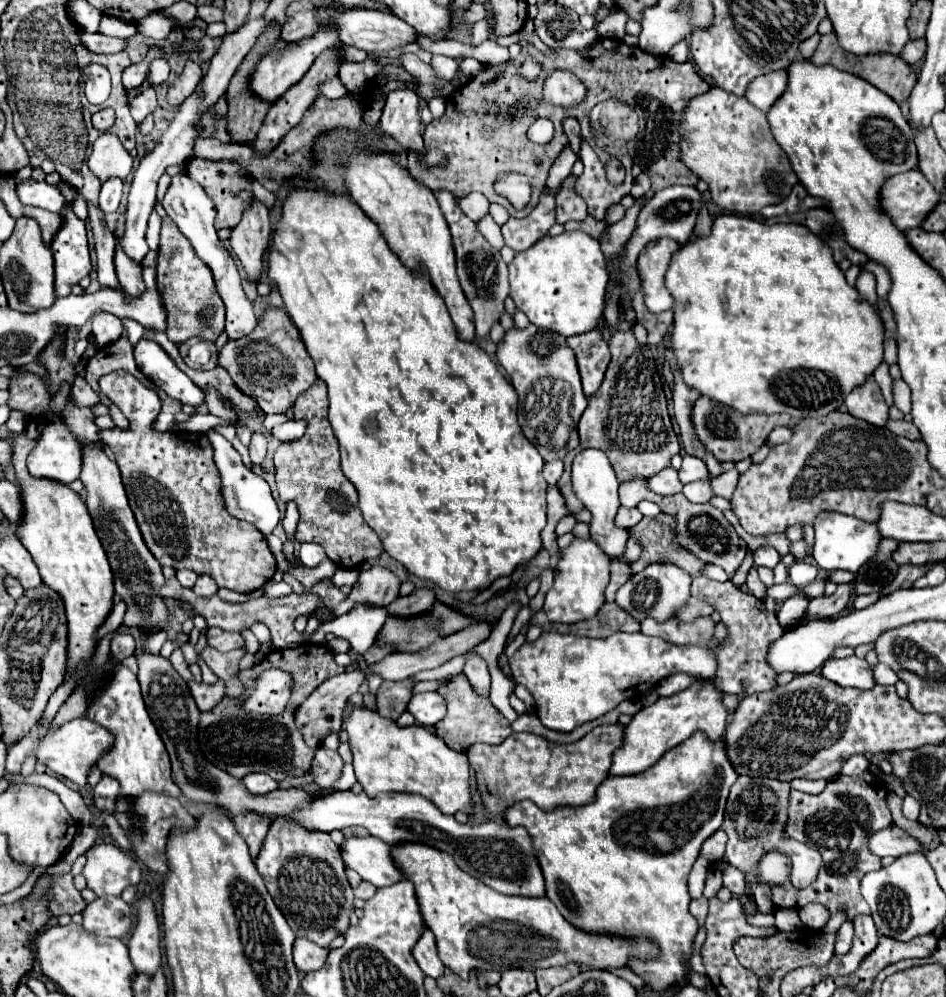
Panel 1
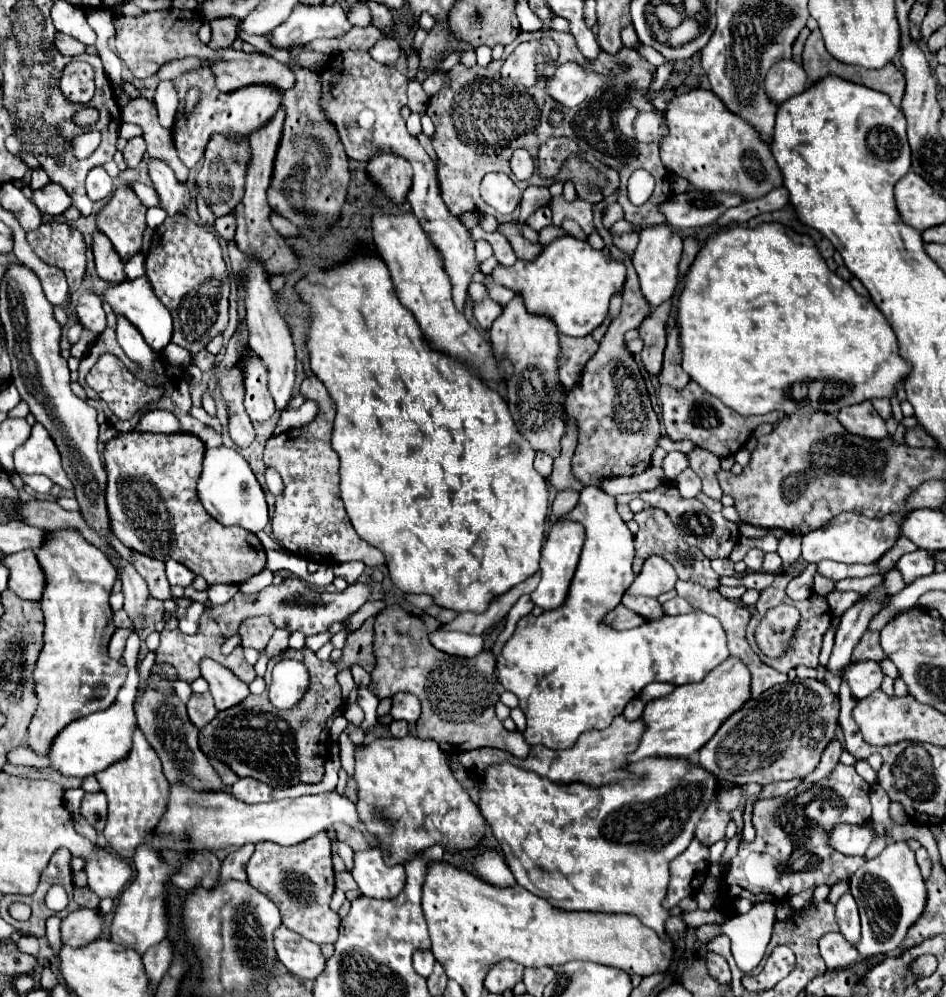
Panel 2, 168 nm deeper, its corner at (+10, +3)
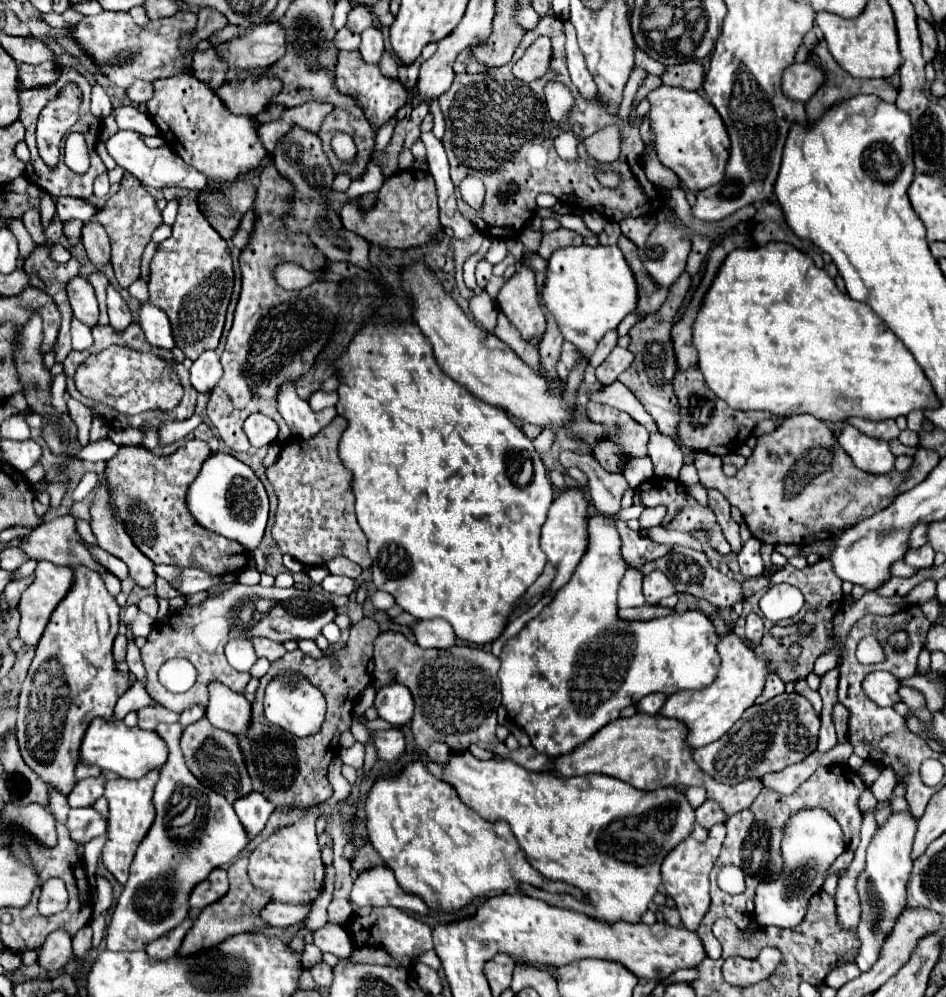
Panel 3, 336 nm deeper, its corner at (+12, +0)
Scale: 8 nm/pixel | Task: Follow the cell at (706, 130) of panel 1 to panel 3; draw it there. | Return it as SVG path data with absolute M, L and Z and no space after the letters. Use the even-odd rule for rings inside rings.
M665 84L651 90L647 100L651 104L647 116L655 132L655 148L661 164L673 170L691 192L701 192L721 182L729 160L729 136L717 110L697 92Z

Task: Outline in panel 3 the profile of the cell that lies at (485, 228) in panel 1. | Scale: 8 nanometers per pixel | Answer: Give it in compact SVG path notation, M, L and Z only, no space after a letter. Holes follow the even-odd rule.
M481 260L479 264L477 264L477 272L475 272L475 276L477 276L477 286L479 288L485 288L485 284L489 282L489 278L491 278L491 264L487 262L487 260Z

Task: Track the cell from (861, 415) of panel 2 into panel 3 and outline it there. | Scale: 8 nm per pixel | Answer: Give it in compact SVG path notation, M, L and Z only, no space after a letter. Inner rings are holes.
M845 426L839 434L839 444L851 456L853 464L867 474L889 474L889 470L893 470L895 456L883 440L867 438L853 426Z

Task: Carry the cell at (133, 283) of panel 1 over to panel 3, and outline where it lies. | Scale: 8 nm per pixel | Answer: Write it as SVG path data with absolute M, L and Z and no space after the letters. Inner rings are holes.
M85 222L83 224L81 242L83 242L87 256L95 268L103 268L105 264L109 264L109 258L111 258L109 236L105 234L105 228L99 222Z

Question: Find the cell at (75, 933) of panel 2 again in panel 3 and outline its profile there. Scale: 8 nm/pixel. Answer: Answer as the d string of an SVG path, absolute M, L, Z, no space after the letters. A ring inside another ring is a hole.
M55 930L45 938L41 952L39 952L39 966L47 972L57 972L61 970L67 960L73 956L73 946L71 946L71 936L65 930Z

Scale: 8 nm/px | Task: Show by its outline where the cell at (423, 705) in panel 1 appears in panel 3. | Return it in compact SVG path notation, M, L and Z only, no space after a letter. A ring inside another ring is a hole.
M387 684L379 688L375 696L375 704L379 718L391 722L391 724L407 724L413 718L413 698L407 686L403 684Z

